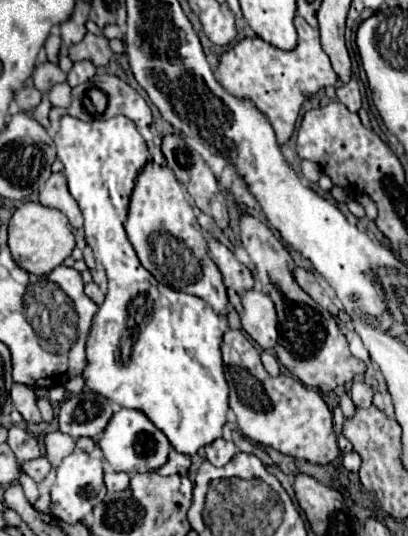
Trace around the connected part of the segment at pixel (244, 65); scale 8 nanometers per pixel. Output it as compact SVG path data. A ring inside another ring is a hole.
M302 16L294 18L294 26L298 32L298 44L294 50L274 48L262 38L242 38L220 54L218 64L220 84L234 96L252 100L258 106L258 110L270 120L276 132L276 140L280 144L288 142L288 138L292 136L298 110L302 108L302 104L318 90L332 86L336 82L336 74L330 66L330 60L326 52L320 48L318 30L308 26Z

